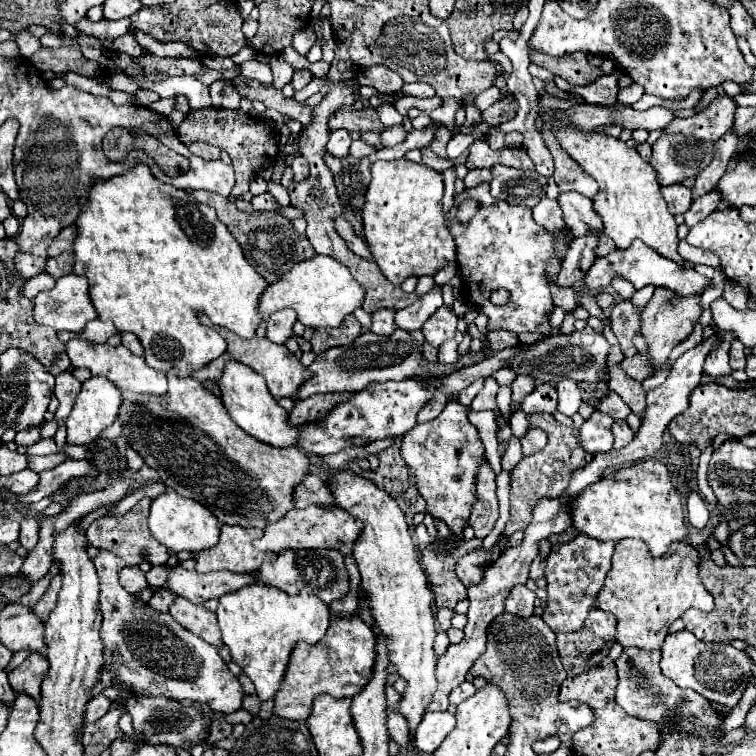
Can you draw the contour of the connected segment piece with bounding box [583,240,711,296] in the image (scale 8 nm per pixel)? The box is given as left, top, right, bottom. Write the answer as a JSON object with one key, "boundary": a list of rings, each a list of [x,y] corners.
{"boundary":[[[635,240],[631,244],[631,248],[627,248],[627,250],[613,250],[607,258],[597,258],[595,264],[591,266],[591,270],[587,272],[587,278],[585,278],[583,286],[585,286],[585,290],[599,290],[601,292],[611,284],[613,276],[621,276],[621,278],[629,280],[633,286],[639,286],[639,288],[643,288],[647,284],[665,286],[665,288],[669,288],[669,290],[673,290],[677,294],[683,294],[683,296],[703,294],[705,288],[711,286],[709,278],[697,274],[691,268],[681,268],[673,260],[667,260],[667,258],[659,256],[655,250],[647,248],[641,240]]]}

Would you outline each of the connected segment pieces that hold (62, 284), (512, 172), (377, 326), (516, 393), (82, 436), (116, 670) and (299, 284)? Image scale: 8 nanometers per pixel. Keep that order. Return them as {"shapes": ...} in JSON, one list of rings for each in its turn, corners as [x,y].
{"shapes":[[[[77,274],[59,278],[51,292],[39,292],[33,302],[35,320],[55,330],[81,332],[89,320],[97,318],[89,298],[89,282]]],[[[495,164],[491,172],[491,194],[507,204],[533,208],[541,198],[545,198],[547,178],[539,176],[535,170],[519,170]]],[[[383,308],[379,312],[373,314],[373,326],[371,326],[371,332],[379,334],[379,336],[389,336],[391,332],[395,332],[397,324],[395,324],[395,312]]],[[[517,376],[515,382],[511,384],[511,390],[513,390],[511,408],[519,408],[519,404],[523,402],[523,398],[533,392],[535,384],[537,384],[537,380],[533,380],[533,378],[529,378],[529,376]]],[[[89,378],[67,418],[67,442],[91,444],[119,414],[119,388],[107,378]]],[[[99,552],[93,560],[101,578],[101,638],[105,644],[105,664],[111,666],[113,676],[123,684],[131,684],[135,692],[163,694],[175,700],[193,700],[207,704],[213,712],[233,714],[241,710],[243,688],[235,674],[221,660],[217,648],[203,638],[187,632],[169,614],[155,612],[149,604],[143,604],[137,596],[129,594],[119,584],[119,570],[123,560],[111,556],[111,552]]],[[[315,256],[311,260],[303,260],[293,266],[279,282],[271,284],[267,292],[263,292],[263,300],[259,310],[269,316],[275,310],[293,308],[299,316],[299,322],[309,328],[339,328],[343,318],[353,314],[363,306],[365,290],[351,276],[349,268],[331,256]]]]}

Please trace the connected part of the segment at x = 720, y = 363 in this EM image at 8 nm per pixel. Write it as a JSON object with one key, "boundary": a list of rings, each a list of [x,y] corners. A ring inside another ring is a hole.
{"boundary":[[[715,328],[715,336],[719,336],[719,340],[723,340],[723,344],[719,344],[719,348],[715,352],[711,352],[711,356],[707,356],[705,374],[709,374],[711,378],[721,378],[721,376],[729,376],[731,374],[729,346],[735,340],[735,336],[731,336],[729,332],[719,332],[717,328]]]}

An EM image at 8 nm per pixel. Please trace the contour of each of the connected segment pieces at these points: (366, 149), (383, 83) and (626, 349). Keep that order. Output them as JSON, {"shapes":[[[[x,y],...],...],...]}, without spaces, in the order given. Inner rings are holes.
{"shapes":[[[[353,140],[353,144],[351,144],[351,152],[349,152],[349,154],[355,156],[355,158],[363,158],[363,156],[371,156],[371,154],[375,154],[375,148],[369,146],[369,144],[365,144],[363,140]]],[[[371,66],[359,72],[357,82],[361,86],[371,86],[375,88],[379,94],[395,94],[401,90],[403,80],[399,78],[399,74],[391,72],[387,66]]],[[[629,300],[617,302],[609,312],[611,328],[619,340],[619,346],[623,350],[623,356],[635,356],[637,350],[633,346],[633,336],[639,334],[639,312],[633,308]]]]}

